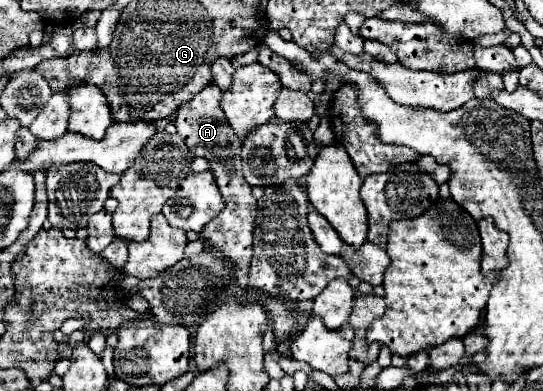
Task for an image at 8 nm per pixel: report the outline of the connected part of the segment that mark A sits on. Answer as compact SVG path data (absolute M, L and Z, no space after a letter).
M208 84L208 86L204 86L204 90L194 94L192 102L178 106L174 112L174 126L194 156L240 158L238 142L232 144L232 138L238 138L238 136L228 126L228 120L224 118L224 112L220 110L220 94L222 94L222 90L216 84Z

